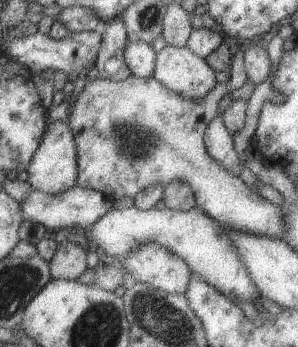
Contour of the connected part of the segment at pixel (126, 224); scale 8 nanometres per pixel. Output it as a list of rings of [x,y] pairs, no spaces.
[[[193,207],[188,211],[173,209],[157,210],[131,208],[114,210],[110,209],[92,227],[86,230],[87,238],[93,246],[100,246],[106,255],[116,259],[124,257],[126,253],[139,247],[143,243],[157,243],[175,256],[178,256],[193,273],[193,276],[203,279],[222,295],[242,301],[252,302],[252,298],[261,297],[255,285],[245,272],[240,263],[235,249],[229,239],[221,232],[222,226],[210,219],[198,208]]]

